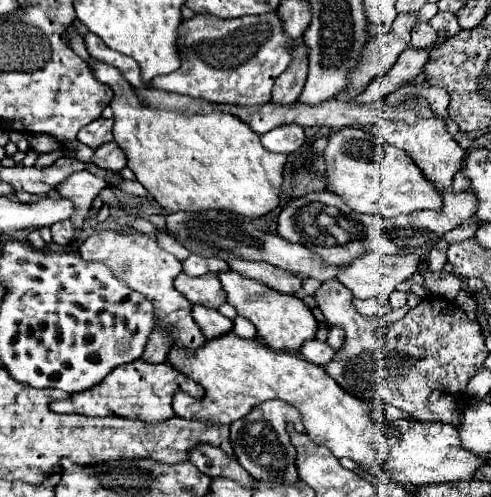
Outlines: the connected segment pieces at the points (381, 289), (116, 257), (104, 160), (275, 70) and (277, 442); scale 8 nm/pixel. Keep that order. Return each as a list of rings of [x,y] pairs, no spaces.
[[[367,251],[365,255],[353,259],[351,263],[343,265],[339,271],[337,279],[357,297],[357,299],[369,299],[377,297],[385,307],[389,301],[389,295],[395,291],[399,283],[409,279],[419,267],[419,257],[417,255],[383,255],[377,251]]]
[[[103,229],[81,241],[79,253],[87,261],[101,261],[109,265],[109,269],[121,277],[131,289],[143,293],[153,305],[157,313],[157,325],[177,325],[177,341],[185,347],[199,347],[205,343],[205,337],[197,329],[191,319],[189,307],[191,303],[173,287],[173,279],[181,273],[181,261],[171,253],[163,251],[157,241],[149,235],[137,231],[117,231],[117,229]]]
[[[113,141],[101,145],[97,151],[95,151],[95,159],[93,163],[97,167],[103,167],[103,169],[111,169],[111,171],[121,171],[125,165],[127,165],[127,159],[125,159],[125,153],[119,149],[119,145],[115,145]]]
[[[269,11],[265,15],[245,15],[237,19],[219,19],[209,13],[199,13],[179,23],[177,51],[181,55],[181,67],[145,83],[141,79],[139,65],[131,57],[109,49],[95,33],[85,35],[85,47],[89,55],[97,61],[117,67],[135,89],[163,89],[195,99],[205,99],[209,103],[239,107],[257,107],[269,101],[273,81],[291,63],[291,47],[287,47],[287,43],[289,37],[283,31],[277,11]]]
[[[269,399],[263,401],[261,405],[255,405],[243,419],[233,421],[231,427],[231,447],[235,451],[237,461],[255,477],[263,481],[295,481],[297,477],[297,467],[295,467],[295,449],[289,443],[289,435],[285,431],[285,423],[291,421],[297,431],[305,431],[303,419],[299,409],[293,405],[279,401],[279,399]]]

